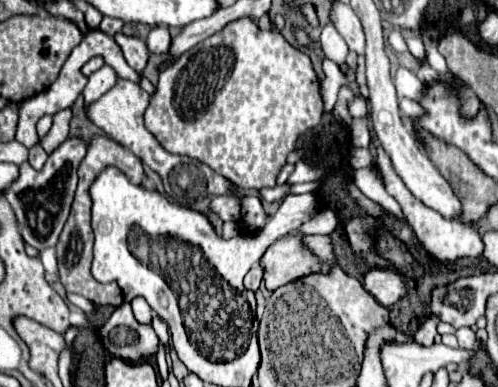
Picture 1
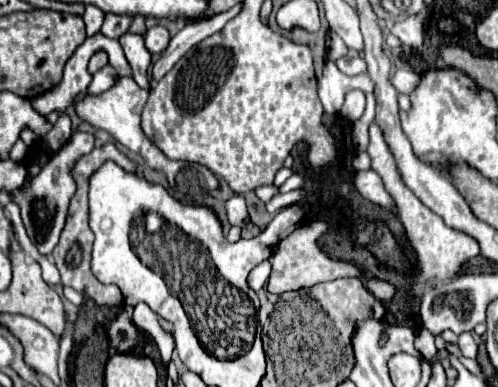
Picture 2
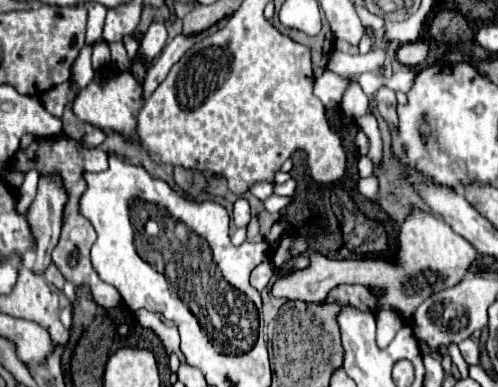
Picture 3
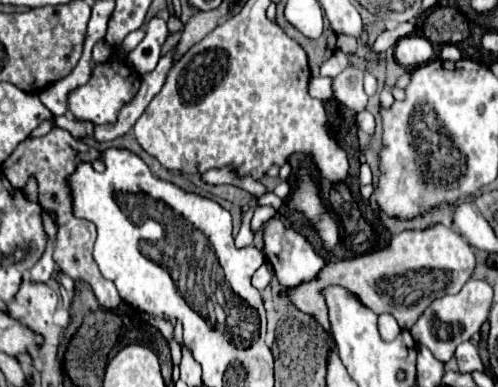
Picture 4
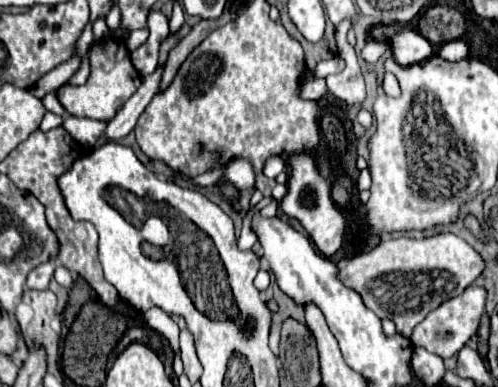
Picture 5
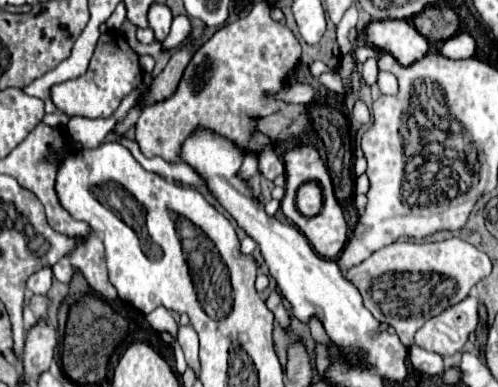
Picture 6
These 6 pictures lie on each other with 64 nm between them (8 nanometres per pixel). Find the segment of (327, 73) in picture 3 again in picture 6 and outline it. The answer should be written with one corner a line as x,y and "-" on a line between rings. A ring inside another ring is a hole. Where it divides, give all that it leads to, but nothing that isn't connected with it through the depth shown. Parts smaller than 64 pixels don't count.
292,84
292,86
286,86
286,90
282,90
276,96
294,104
310,104
316,96
316,90
310,84

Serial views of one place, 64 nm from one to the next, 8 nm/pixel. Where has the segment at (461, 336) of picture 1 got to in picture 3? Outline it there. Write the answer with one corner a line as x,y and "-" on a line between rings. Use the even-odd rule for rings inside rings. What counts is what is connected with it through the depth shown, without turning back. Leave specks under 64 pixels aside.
472,338
460,342
460,352
468,364
478,364
478,344

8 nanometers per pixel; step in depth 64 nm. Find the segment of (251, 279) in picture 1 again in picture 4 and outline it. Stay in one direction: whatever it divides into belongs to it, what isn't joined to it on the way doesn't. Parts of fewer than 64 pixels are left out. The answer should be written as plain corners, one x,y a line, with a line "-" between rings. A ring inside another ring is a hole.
264,262
264,264
254,272
252,284
262,292
262,290
270,284
270,280
272,280
272,266
270,266
268,262

